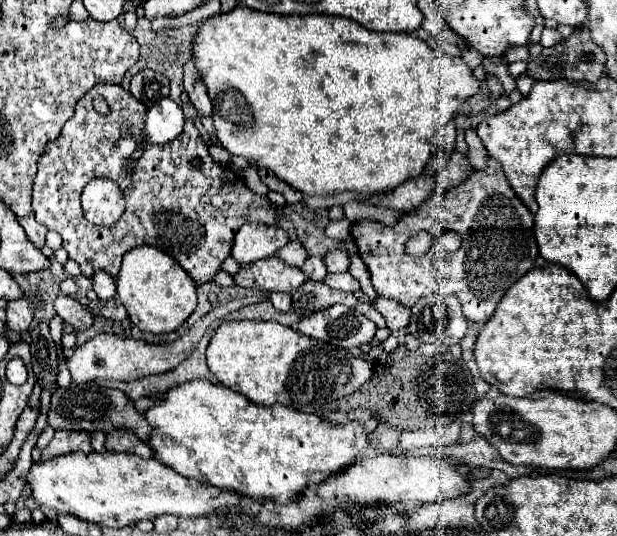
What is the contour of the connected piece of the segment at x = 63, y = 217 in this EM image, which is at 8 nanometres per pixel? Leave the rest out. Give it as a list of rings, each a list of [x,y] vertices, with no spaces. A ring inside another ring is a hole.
[[[97,84],[95,88],[91,88],[89,94],[83,96],[81,102],[77,104],[75,116],[71,120],[67,120],[67,124],[63,126],[61,138],[51,142],[39,160],[39,172],[37,172],[35,184],[33,184],[33,210],[35,210],[37,222],[45,224],[49,230],[55,230],[61,234],[63,248],[69,252],[69,258],[73,258],[81,266],[83,276],[91,276],[93,270],[105,270],[107,274],[117,276],[123,254],[135,246],[147,244],[147,246],[155,246],[161,252],[173,256],[197,284],[211,282],[213,276],[221,270],[223,260],[227,256],[231,256],[233,238],[235,238],[237,230],[247,222],[247,218],[249,218],[249,222],[257,222],[257,224],[277,224],[277,214],[275,214],[277,206],[267,196],[253,194],[235,170],[213,162],[213,158],[209,156],[207,144],[203,142],[193,120],[189,120],[189,118],[183,126],[179,140],[159,144],[159,146],[157,144],[147,146],[135,166],[135,174],[125,176],[121,166],[123,166],[123,160],[129,158],[137,150],[139,138],[143,132],[145,114],[147,114],[147,108],[141,102],[135,102],[135,98],[131,98],[131,94],[127,94],[127,90],[123,90],[121,86]],[[93,98],[107,100],[107,104],[111,108],[107,116],[101,116],[93,110],[93,106],[91,106]],[[195,158],[201,160],[199,166],[191,164]],[[93,178],[109,178],[109,180],[117,182],[121,186],[121,190],[127,194],[127,212],[111,228],[95,226],[95,224],[87,222],[83,216],[83,208],[79,202],[81,190]]]

